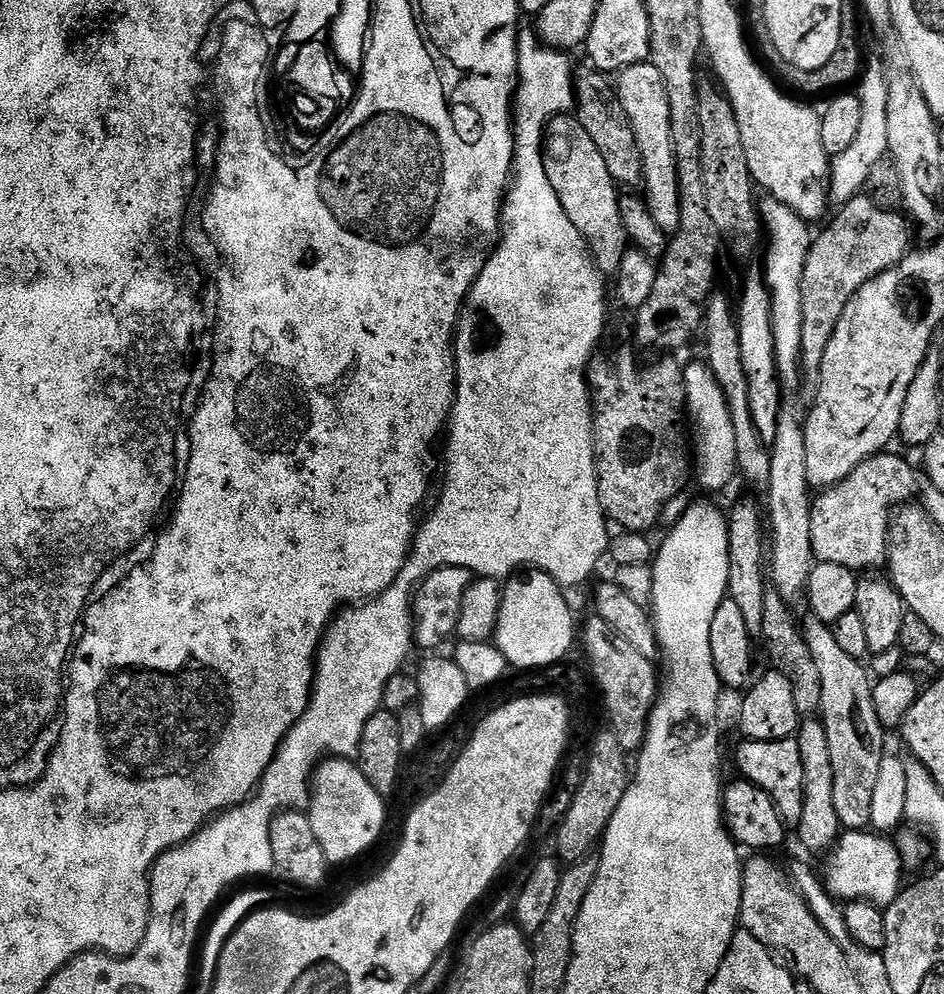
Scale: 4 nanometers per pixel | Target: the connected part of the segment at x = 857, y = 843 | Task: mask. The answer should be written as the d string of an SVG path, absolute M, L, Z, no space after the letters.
M848 830L827 853L828 865L822 871L824 887L837 901L867 900L885 910L902 889L902 865L895 843L887 835L872 830Z

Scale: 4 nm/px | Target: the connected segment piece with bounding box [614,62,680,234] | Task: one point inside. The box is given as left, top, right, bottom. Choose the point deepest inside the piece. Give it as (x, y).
(642, 91)

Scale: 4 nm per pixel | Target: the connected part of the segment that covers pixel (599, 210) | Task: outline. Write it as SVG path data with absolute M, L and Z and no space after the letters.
M575 115L554 116L544 133L544 169L550 186L562 202L562 210L570 222L588 241L588 251L596 268L605 277L615 277L618 266L630 246L626 226L622 226L620 217L620 198L618 185L610 178L598 146L590 139L590 134L582 127L582 122Z

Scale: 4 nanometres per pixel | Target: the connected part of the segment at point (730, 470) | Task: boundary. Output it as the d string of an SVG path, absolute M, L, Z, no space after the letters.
M707 363L687 365L684 368L684 389L686 390L686 420L690 425L690 448L694 453L694 476L708 492L720 492L732 479L737 479L736 451L734 450L734 422L730 422L730 406L726 406L726 394L714 378Z

